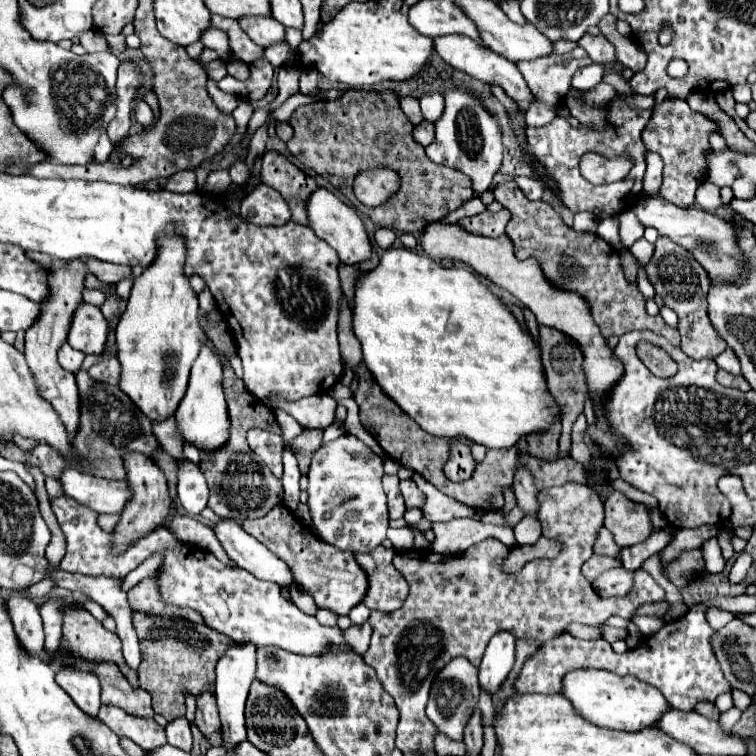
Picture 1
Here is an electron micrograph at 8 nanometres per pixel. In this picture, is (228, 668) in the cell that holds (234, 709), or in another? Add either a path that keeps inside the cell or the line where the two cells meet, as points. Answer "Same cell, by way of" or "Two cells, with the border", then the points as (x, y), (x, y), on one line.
Same cell, by way of (230, 689)

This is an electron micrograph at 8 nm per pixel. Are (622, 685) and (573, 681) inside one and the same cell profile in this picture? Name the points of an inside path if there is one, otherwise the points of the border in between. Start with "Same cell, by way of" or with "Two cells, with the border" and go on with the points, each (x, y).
Same cell, by way of (598, 684)

